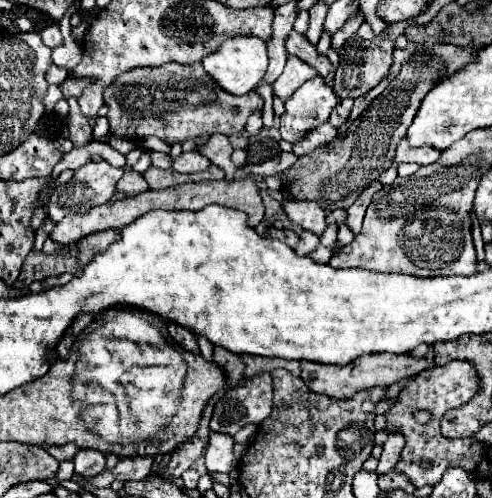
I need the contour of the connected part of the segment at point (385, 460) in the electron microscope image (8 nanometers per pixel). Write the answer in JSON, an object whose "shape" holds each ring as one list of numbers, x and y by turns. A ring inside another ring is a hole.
{"shape":[[396,432,390,434,388,440,384,442,384,450,382,450,382,456,380,456,380,462,378,462,378,468,376,468,376,474,378,476,394,468,394,464,400,458,402,448,404,448,404,436,402,434,396,434]]}

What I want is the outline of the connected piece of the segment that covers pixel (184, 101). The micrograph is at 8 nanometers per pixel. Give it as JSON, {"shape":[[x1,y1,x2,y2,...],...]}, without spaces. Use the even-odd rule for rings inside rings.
{"shape":[[168,62,158,68,134,68,118,74,104,90,104,104,108,106,110,134,134,140,134,136,156,136,172,146,202,134,240,134,252,112,262,110,262,98,256,92,232,96,218,88,218,84,204,72,200,64,182,66]]}

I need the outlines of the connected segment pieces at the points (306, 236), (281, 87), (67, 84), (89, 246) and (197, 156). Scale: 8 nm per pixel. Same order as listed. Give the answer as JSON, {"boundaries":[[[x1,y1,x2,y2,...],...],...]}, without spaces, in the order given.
{"boundaries":[[[302,232,302,234,300,234,300,242,298,242,298,246,294,248,294,252,296,252,298,256,308,256,314,248,318,248,318,244,320,244,320,238,318,238,316,234,312,234,312,232]],[[290,56,286,62,284,72,278,76,278,80,272,84,276,98,290,98,294,90,298,90,304,82,308,82,312,76,318,76,318,70,302,62,300,58]],[[68,76,62,84,60,84,60,90,62,90,62,96,68,100,68,98,78,98,82,94,82,90,94,82,94,78,74,78,74,76]],[[104,230,104,232,92,234,92,236,84,238,84,240,80,240,80,248,78,248,80,266,86,266,96,252,104,252,118,238,120,238,120,230]],[[192,150,192,152,184,152,184,154,180,154,178,158,174,158,172,160,172,168,176,170,176,172,200,172,200,170,206,170,210,166,210,160,208,158,204,158,200,152,196,152,196,150]]]}

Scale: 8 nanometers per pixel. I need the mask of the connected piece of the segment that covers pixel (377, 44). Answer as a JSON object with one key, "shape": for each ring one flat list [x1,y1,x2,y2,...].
{"shape":[[394,24,384,32,382,36,376,36,372,40,358,40,352,38,346,46,340,50,340,66,334,74,334,84,332,90,338,98,358,98,372,90,390,70,392,66,392,52,394,52,394,42,396,38,404,32,406,24,398,24,398,32,394,32]]}

